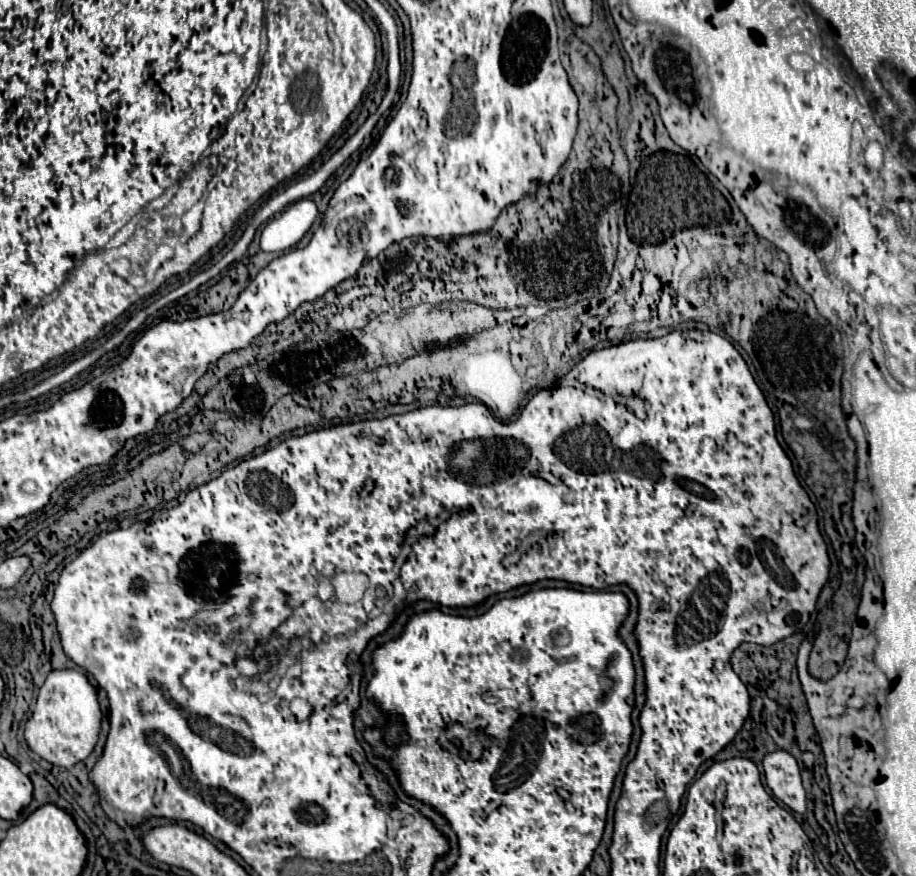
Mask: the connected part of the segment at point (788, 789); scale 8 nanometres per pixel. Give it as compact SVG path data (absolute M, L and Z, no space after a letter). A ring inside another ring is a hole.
M776 750L764 756L762 766L764 780L772 786L774 798L794 812L806 812L806 792L802 788L796 760L786 750Z

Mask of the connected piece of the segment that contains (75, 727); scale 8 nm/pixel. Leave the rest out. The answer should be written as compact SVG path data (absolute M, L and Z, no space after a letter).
M64 668L52 670L46 682L42 684L24 736L28 746L44 760L54 766L72 768L74 764L86 760L92 754L100 736L100 726L102 710L94 686L88 682L86 674L72 668Z

